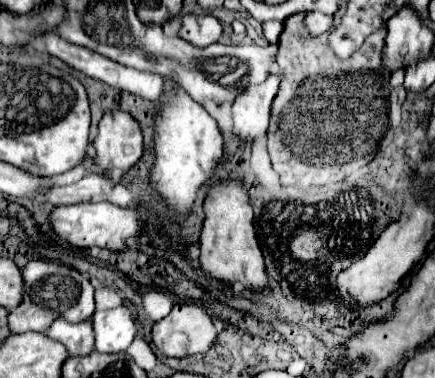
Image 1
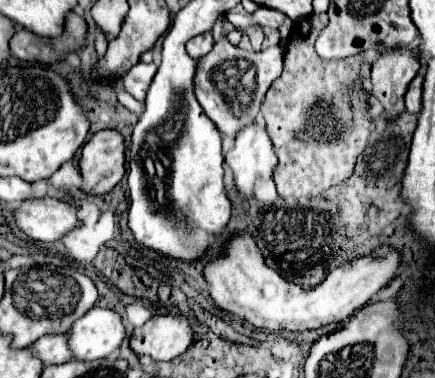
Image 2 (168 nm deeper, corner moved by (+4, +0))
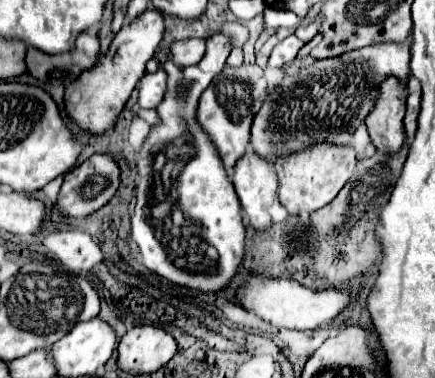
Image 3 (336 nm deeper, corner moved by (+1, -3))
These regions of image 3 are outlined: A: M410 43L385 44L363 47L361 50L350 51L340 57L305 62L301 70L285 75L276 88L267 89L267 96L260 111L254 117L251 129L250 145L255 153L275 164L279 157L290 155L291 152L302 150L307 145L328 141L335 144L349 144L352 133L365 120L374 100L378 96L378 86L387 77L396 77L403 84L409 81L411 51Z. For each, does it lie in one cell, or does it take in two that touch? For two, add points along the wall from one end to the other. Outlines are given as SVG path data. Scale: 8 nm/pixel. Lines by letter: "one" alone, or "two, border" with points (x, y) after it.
A: one

